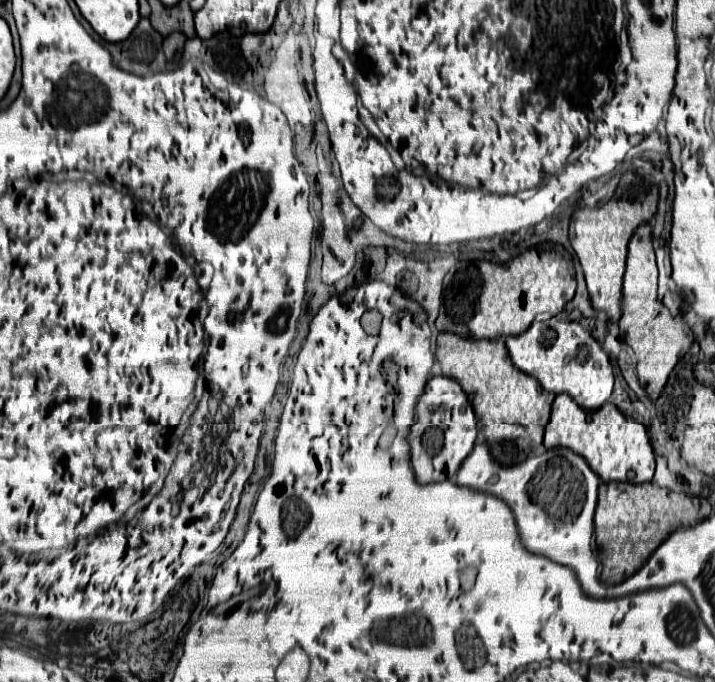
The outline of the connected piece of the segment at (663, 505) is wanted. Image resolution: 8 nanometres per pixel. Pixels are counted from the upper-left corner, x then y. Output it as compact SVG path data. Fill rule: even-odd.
M602 483L598 489L598 507L594 515L596 545L602 563L600 581L614 585L636 573L658 545L680 527L668 489L656 483Z

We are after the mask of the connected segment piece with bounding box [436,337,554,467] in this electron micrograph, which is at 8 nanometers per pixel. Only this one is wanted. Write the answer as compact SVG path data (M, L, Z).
M454 337L454 341L440 347L436 359L442 367L442 373L458 381L468 395L478 419L478 429L486 435L486 443L494 461L504 467L512 467L542 447L544 427L550 419L554 395L544 393L534 377L512 365L504 339L476 341Z

